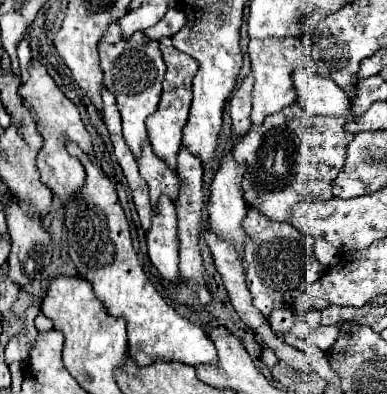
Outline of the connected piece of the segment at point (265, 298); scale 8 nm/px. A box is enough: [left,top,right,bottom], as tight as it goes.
[244,210,324,318]

